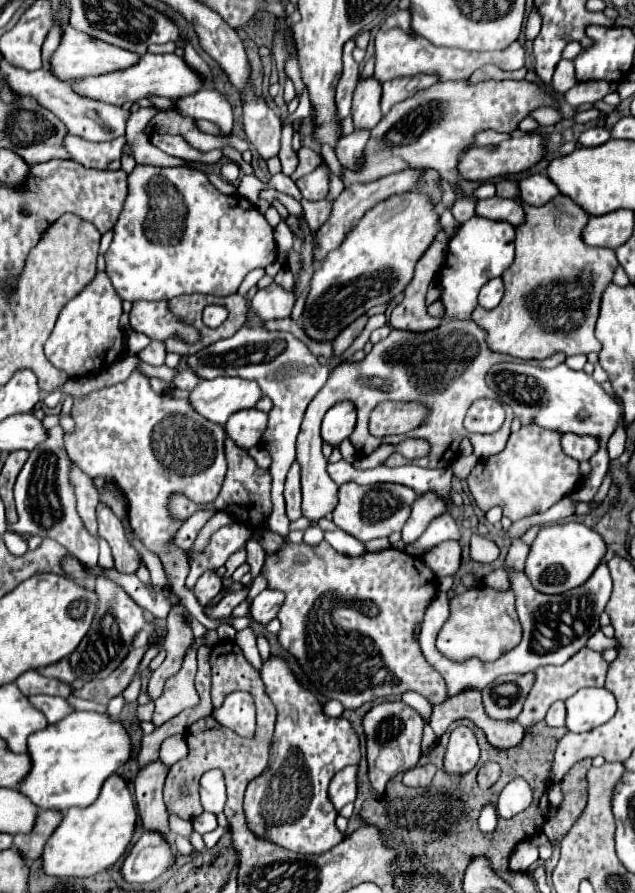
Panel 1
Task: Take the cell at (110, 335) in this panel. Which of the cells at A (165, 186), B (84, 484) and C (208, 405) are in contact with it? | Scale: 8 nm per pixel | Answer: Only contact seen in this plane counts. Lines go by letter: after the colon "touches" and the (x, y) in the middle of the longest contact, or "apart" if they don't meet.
A: touches (112, 286)
B: apart
C: apart

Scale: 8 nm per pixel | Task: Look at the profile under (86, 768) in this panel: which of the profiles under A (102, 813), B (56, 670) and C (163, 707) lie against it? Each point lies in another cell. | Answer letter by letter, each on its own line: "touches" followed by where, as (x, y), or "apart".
A: touches (95, 799)
B: apart
C: apart

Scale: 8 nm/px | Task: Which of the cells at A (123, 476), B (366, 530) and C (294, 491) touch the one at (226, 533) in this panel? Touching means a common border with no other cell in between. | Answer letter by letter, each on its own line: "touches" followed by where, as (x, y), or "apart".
A: touches (187, 575)
B: apart
C: apart

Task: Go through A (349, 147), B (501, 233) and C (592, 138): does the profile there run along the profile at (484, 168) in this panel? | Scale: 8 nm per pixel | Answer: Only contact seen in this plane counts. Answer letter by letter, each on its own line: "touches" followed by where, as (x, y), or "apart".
A: apart
B: apart
C: apart

